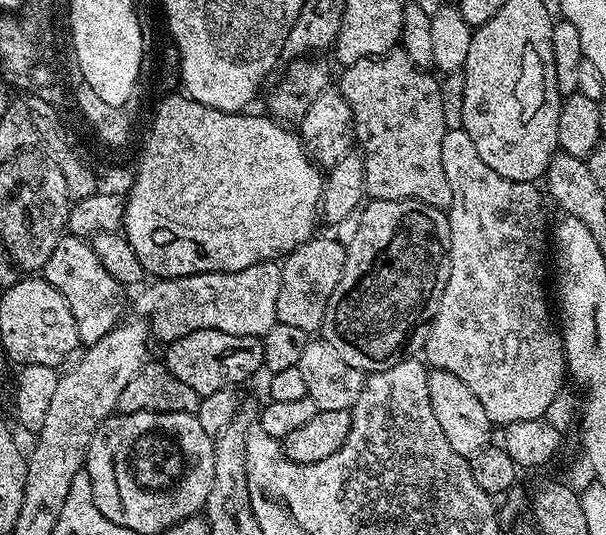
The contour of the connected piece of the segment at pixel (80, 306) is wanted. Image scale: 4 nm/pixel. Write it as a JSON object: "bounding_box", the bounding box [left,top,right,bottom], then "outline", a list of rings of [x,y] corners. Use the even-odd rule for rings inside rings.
{"bounding_box":[41,236,125,347],"outline":[[[64,236],[57,248],[53,248],[53,256],[49,256],[49,260],[43,265],[41,277],[50,286],[57,288],[61,296],[65,296],[65,304],[69,304],[69,312],[73,312],[77,336],[84,347],[97,344],[114,326],[118,326],[124,317],[125,288],[120,282],[113,280],[109,272],[105,272],[105,267],[101,260],[97,260],[97,252],[93,252],[90,241]]]}

